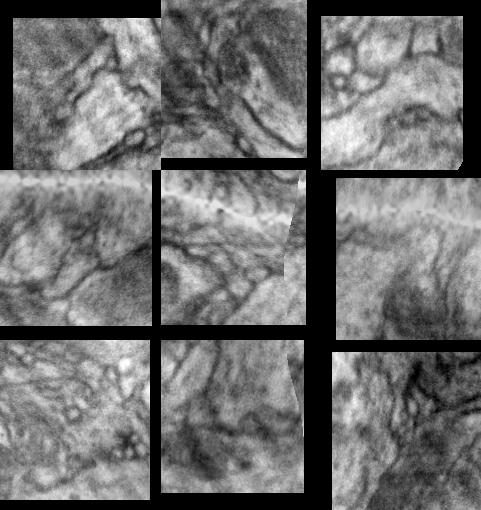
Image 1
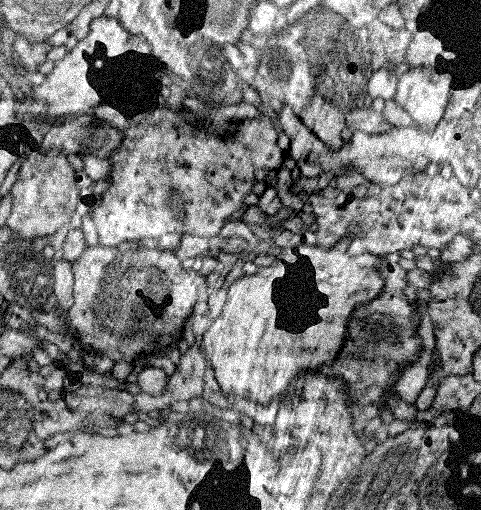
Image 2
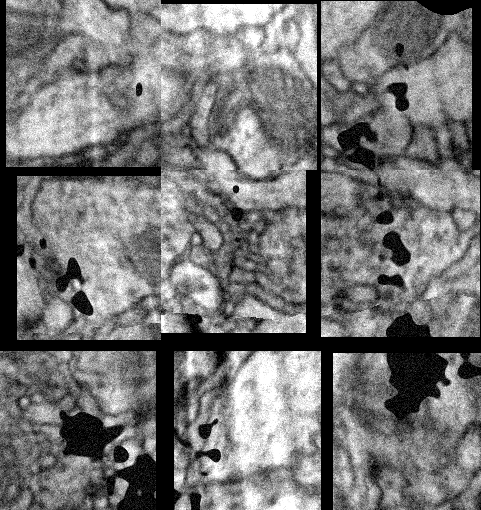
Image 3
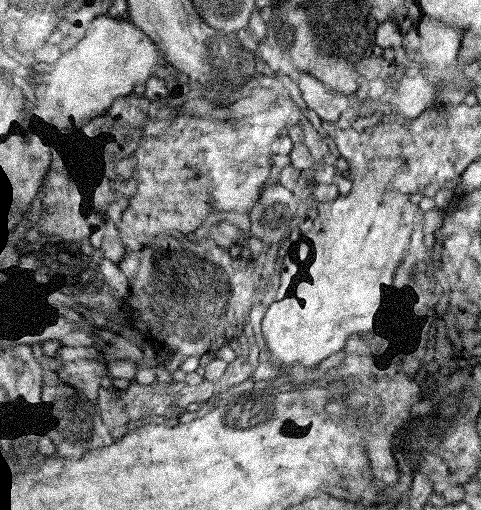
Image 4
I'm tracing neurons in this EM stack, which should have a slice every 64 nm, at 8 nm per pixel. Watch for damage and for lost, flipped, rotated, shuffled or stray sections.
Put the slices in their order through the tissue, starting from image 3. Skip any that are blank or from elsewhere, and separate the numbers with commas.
3, 1, 2, 4

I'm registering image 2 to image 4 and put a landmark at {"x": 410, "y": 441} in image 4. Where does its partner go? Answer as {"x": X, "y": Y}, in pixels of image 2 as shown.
{"x": 345, "y": 501}

